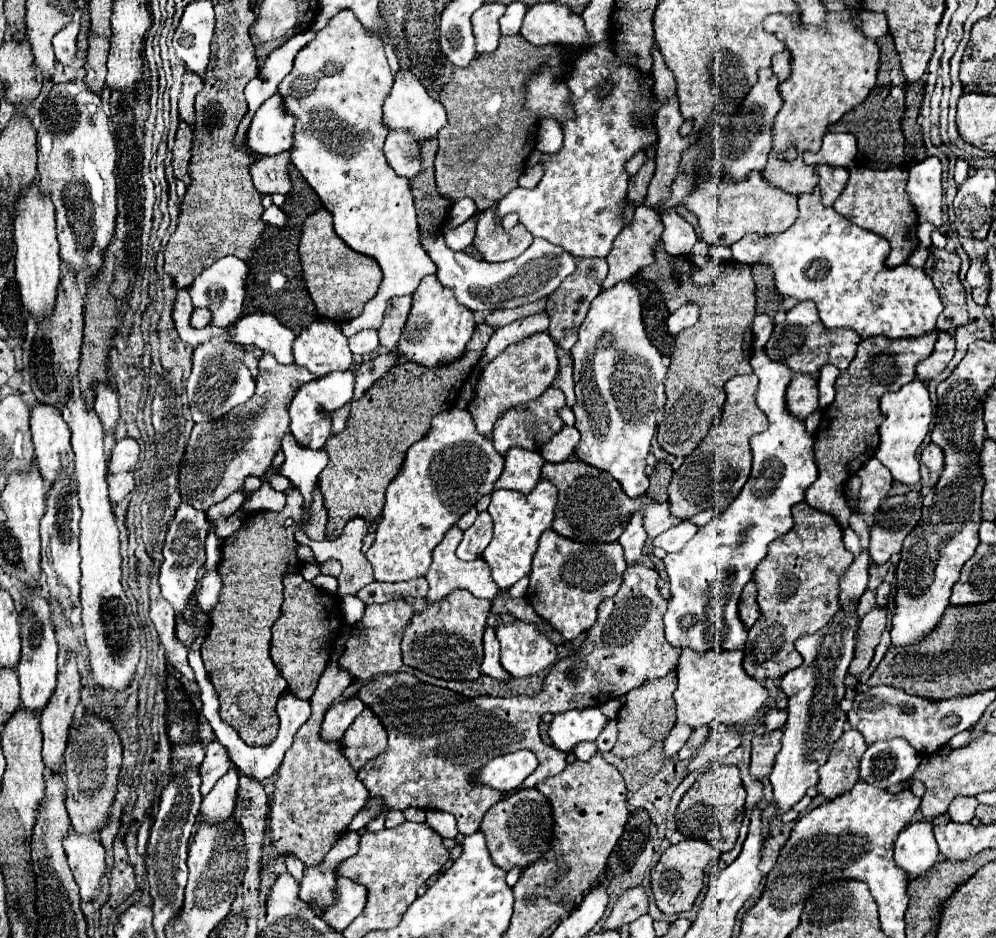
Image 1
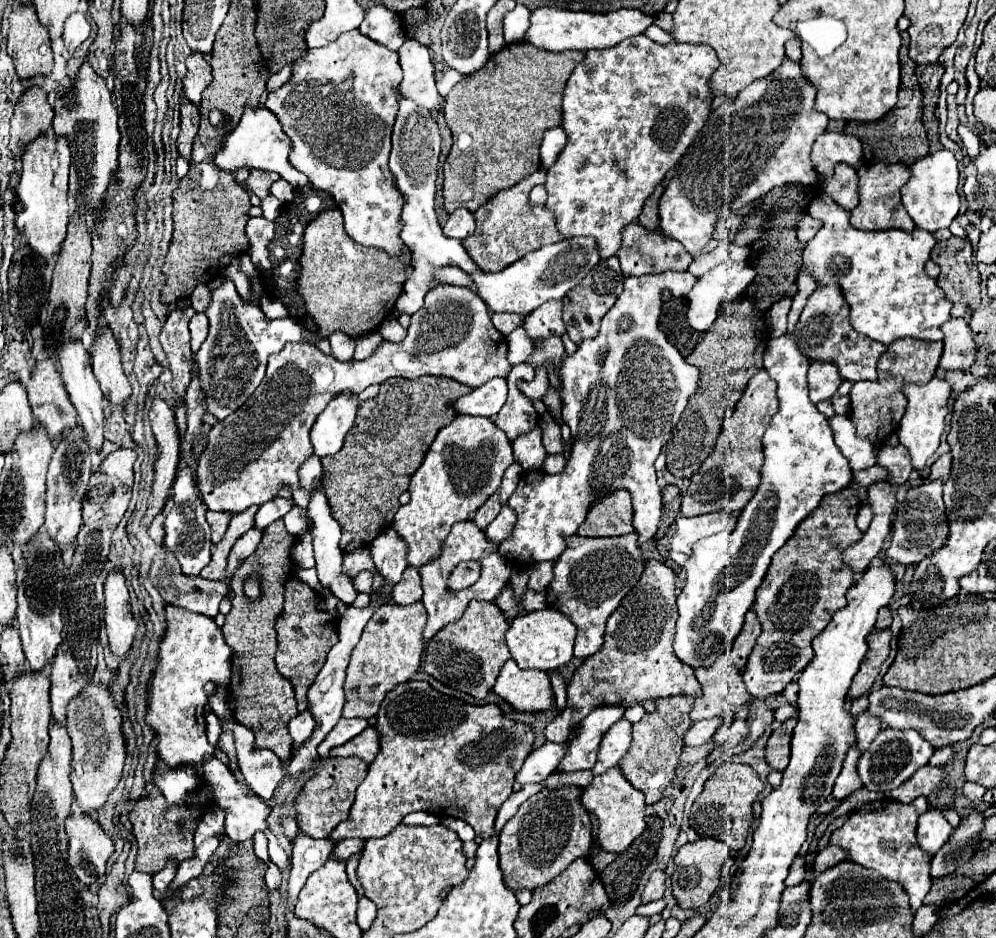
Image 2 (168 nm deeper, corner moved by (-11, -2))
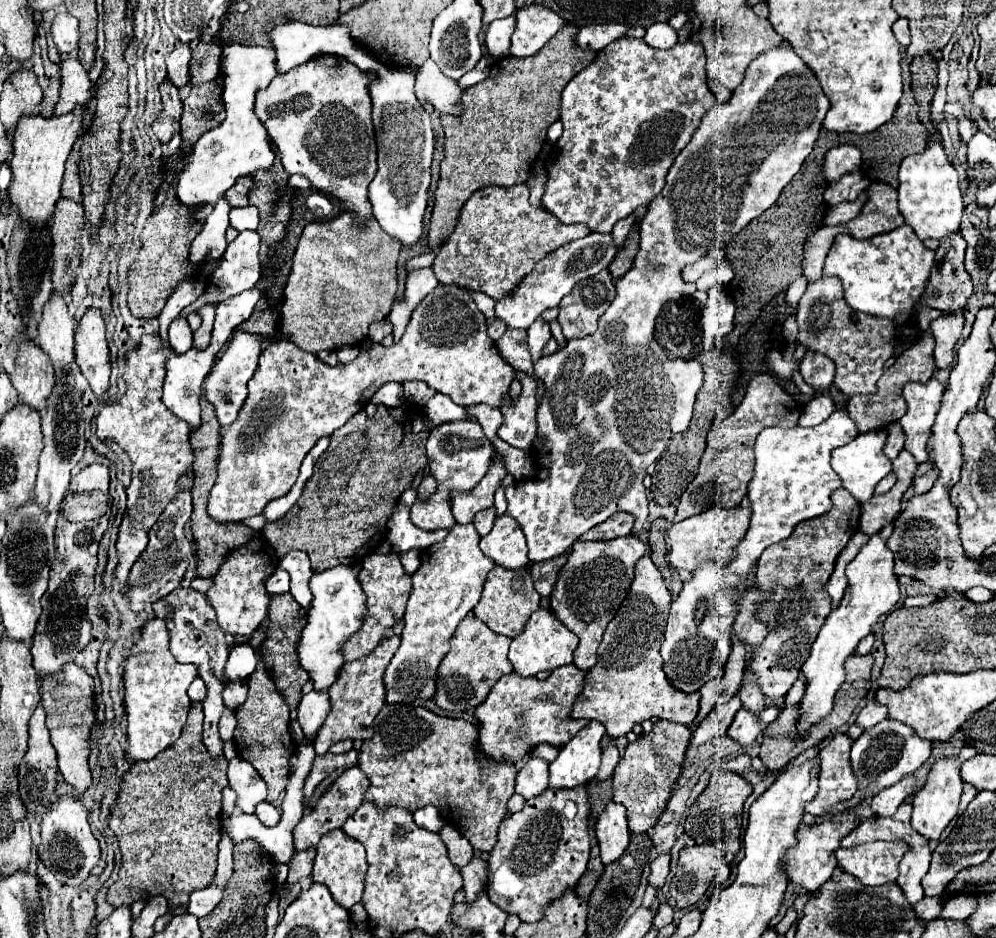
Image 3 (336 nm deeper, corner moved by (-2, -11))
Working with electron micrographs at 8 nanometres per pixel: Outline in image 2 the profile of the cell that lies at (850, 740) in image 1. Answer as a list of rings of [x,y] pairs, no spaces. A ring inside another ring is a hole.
[[[862,712],[858,718],[856,718],[856,736],[858,736],[858,752],[864,754],[864,750],[868,750],[868,746],[872,744],[872,740],[876,738],[876,734],[880,732],[880,720],[878,718],[872,718],[868,712]]]

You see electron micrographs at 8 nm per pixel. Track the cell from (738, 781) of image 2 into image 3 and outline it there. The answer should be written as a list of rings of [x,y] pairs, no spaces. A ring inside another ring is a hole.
[[[715,771],[709,779],[705,791],[697,797],[697,801],[689,809],[689,817],[685,821],[685,833],[695,839],[695,843],[713,843],[723,851],[723,857],[731,861],[741,847],[741,815],[743,803],[751,795],[751,783],[741,775],[731,771]]]

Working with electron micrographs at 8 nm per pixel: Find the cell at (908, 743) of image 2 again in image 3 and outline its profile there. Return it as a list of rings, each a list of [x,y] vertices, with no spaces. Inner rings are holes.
[[[889,717],[883,719],[879,725],[871,727],[871,731],[865,731],[851,749],[851,763],[853,763],[853,771],[855,771],[859,789],[857,789],[855,797],[849,801],[849,805],[851,803],[855,805],[855,803],[869,799],[869,797],[877,795],[879,791],[891,787],[905,775],[919,769],[929,757],[931,757],[931,741],[919,739],[919,735],[915,735],[915,731],[911,731],[911,727],[907,727],[905,723],[893,721]]]

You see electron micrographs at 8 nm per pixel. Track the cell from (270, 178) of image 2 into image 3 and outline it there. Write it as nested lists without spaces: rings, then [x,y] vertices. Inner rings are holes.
[[[239,177],[235,181],[235,185],[225,193],[225,199],[229,201],[231,207],[245,207],[245,205],[249,205],[247,193],[251,187],[253,187],[253,181],[249,177]]]

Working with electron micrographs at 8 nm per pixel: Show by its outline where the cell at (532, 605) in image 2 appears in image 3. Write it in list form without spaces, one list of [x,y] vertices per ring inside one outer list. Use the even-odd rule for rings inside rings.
[[[495,565],[487,575],[481,601],[473,609],[473,615],[479,617],[479,621],[483,621],[491,631],[507,637],[517,637],[525,627],[527,619],[531,617],[531,613],[539,609],[539,599],[541,595],[535,591],[531,579],[531,567],[519,567],[519,571],[507,571],[505,567]]]

